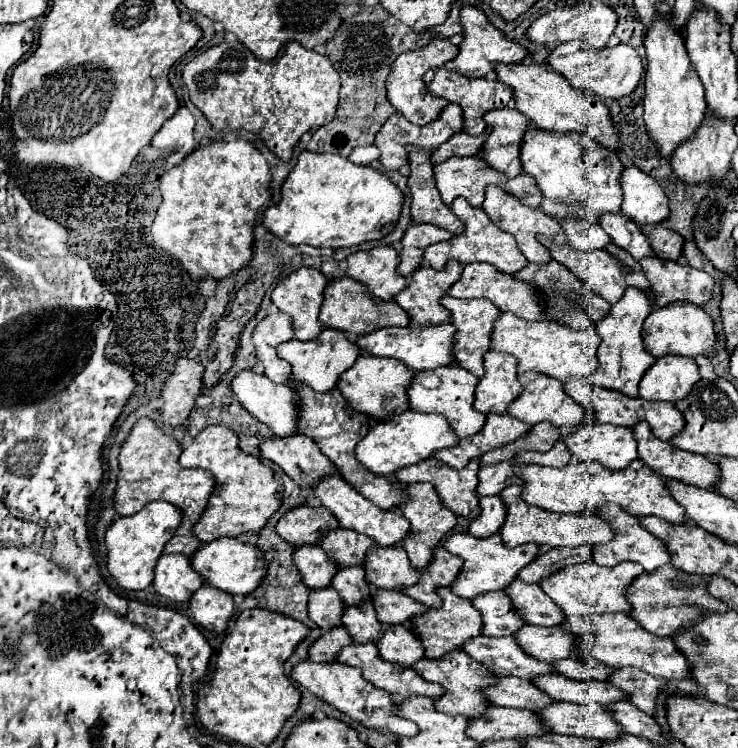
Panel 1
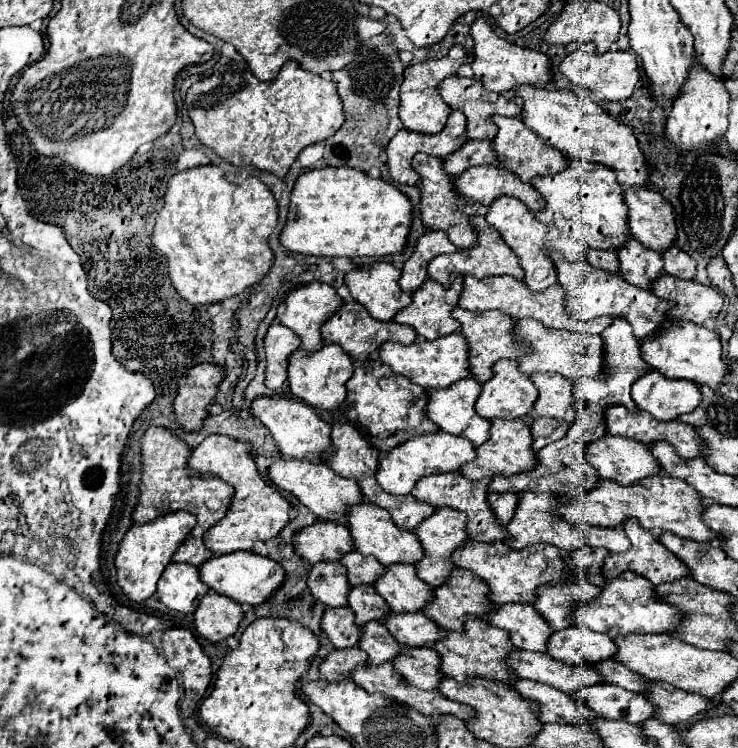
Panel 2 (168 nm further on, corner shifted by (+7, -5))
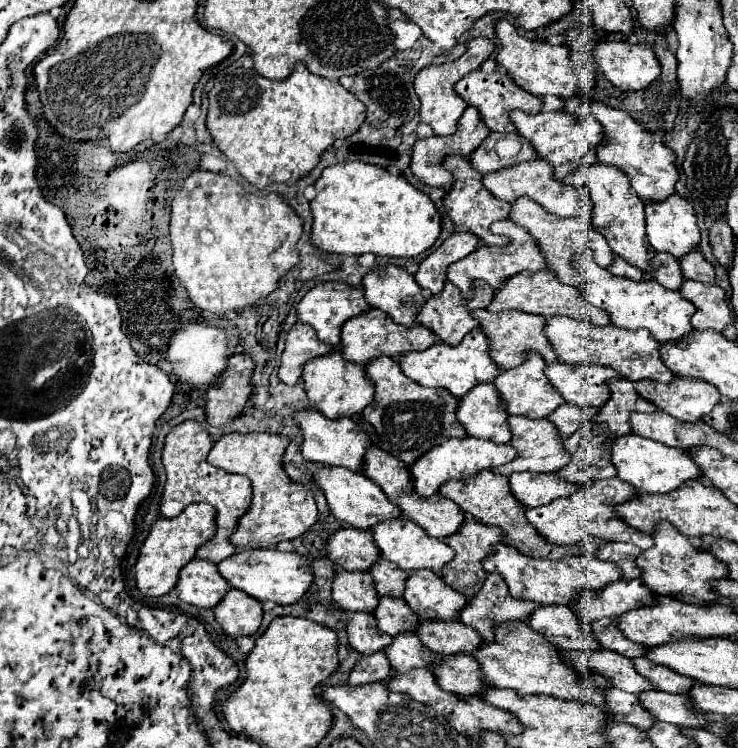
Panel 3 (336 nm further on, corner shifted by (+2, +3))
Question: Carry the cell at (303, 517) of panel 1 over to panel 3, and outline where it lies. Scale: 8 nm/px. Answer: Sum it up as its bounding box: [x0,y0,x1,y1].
[326,528,378,570]

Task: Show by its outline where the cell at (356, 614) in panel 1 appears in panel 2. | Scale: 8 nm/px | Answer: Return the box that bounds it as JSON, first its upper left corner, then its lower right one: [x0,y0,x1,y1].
[359,622,403,666]

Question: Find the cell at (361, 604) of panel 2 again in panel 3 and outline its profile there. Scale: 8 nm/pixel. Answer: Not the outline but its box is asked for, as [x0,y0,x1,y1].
[374,596,418,636]

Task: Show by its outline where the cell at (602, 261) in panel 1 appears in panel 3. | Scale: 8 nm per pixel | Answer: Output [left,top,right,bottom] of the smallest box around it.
[572,256,694,342]

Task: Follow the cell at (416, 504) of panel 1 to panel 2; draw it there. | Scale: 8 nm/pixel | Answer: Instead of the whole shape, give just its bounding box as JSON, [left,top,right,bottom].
[415,508,467,588]

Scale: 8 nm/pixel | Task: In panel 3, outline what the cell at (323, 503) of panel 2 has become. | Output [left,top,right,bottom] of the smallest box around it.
[314,466,400,530]

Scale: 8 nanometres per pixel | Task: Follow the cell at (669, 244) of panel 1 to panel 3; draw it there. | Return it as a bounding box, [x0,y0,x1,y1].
[680,250,714,284]

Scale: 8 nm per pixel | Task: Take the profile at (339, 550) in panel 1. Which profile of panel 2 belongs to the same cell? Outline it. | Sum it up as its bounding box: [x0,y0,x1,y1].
[341,552,385,586]

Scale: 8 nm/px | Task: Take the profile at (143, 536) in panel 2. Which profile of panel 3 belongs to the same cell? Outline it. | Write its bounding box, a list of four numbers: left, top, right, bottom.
[134,504,214,596]

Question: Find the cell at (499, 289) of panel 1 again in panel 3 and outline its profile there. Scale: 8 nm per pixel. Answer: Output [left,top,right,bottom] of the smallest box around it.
[488,270,594,322]

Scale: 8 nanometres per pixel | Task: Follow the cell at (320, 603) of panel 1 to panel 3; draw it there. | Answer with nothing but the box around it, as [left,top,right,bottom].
[346,612,390,652]

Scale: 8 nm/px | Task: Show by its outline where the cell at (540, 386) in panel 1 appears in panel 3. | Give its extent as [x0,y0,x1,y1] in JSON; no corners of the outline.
[544,364,618,408]

